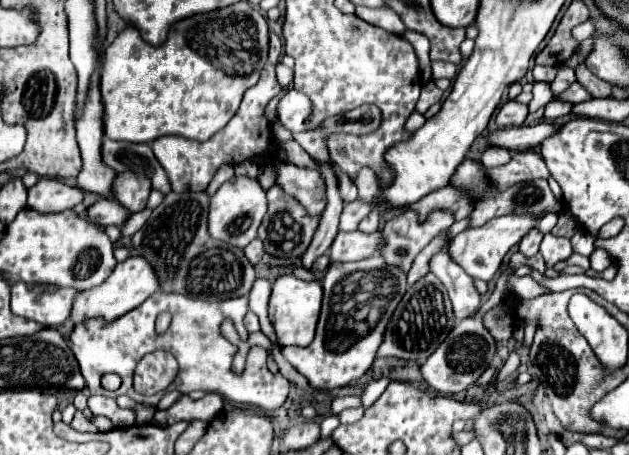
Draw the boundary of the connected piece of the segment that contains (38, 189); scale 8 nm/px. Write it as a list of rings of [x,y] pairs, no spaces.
[[[42,177],[34,187],[28,189],[28,207],[42,213],[66,211],[82,201],[84,201],[82,189],[62,183],[58,179]]]

